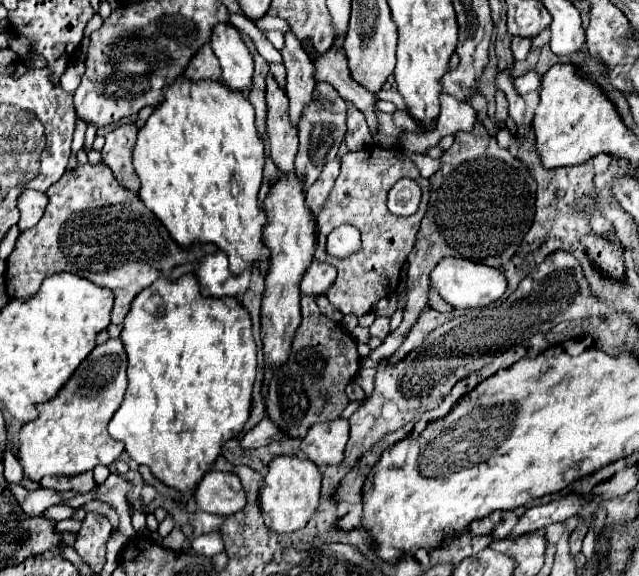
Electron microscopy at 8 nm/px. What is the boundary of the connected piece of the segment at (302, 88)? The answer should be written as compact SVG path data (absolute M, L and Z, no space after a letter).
M292 31L284 35L282 47L282 63L286 67L286 95L290 99L290 119L298 123L302 107L314 95L314 65L310 63L308 53L302 49L298 39L294 39Z

